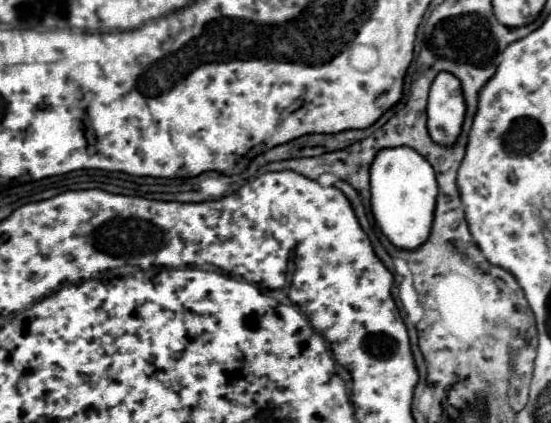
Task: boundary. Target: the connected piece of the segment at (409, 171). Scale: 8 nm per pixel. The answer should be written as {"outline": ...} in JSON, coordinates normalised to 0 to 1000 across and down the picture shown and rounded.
{"outline":[[[699,350],[673,388],[673,501],[702,567],[724,591],[757,591],[782,553],[793,430],[782,388],[750,350]]]}

